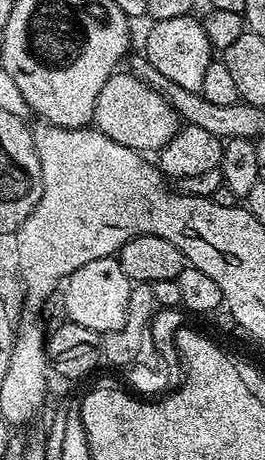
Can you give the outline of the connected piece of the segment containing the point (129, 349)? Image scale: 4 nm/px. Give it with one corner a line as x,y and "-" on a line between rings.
134,284
129,293
129,313
125,317
125,325
121,325
121,329
116,331
106,332
101,339
103,359
111,362
127,378
128,385
126,384
126,386
132,392
143,397
155,397
166,392
168,390
167,382
171,379
167,359
159,352
159,347
155,344
155,331
151,328
155,314
157,314
157,308
151,284

